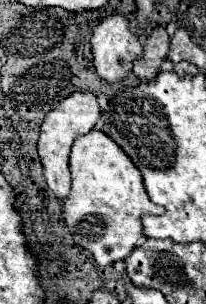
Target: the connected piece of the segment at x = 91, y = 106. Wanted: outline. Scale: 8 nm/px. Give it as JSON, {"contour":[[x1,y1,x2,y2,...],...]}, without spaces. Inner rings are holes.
{"contour":[[74,91,66,99,62,99,58,105,54,105,48,115,44,117,40,125,40,137,38,137,38,155,44,169,44,179,48,187,56,193,56,197,64,199,64,195,70,193,70,171,68,171,68,155,70,147,76,137,88,133,94,123,100,117,100,107,96,101,96,95,90,91]]}

